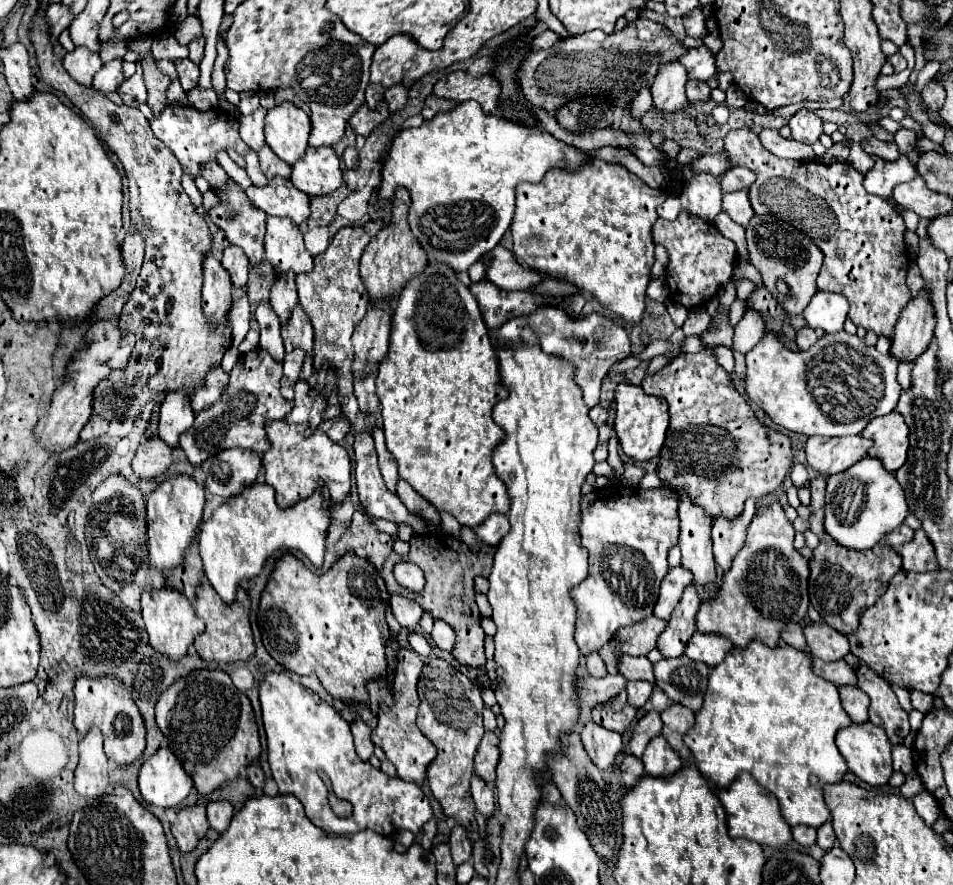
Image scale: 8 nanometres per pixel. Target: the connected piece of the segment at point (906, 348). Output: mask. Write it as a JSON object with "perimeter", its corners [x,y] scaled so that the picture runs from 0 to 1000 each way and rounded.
{"perimeter":[[[967,329],[944,354],[944,360],[940,363],[938,369],[934,401],[940,408],[959,410],[961,403],[965,403],[965,399],[974,394],[978,381],[980,381],[978,345],[974,329]]]}

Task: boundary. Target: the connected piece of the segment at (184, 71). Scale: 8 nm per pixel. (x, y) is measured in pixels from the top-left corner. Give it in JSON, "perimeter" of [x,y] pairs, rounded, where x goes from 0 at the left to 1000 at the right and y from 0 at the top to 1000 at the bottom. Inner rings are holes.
{"perimeter":[[[183,67],[185,80],[187,80],[187,89],[191,94],[193,103],[199,103],[206,98],[208,94],[208,73],[204,73],[199,67]]]}

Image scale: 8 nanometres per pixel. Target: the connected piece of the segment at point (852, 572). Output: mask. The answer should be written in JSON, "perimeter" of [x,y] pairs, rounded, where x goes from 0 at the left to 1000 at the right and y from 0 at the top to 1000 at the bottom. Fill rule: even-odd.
{"perimeter":[[[856,539],[850,544],[852,557],[852,584],[850,598],[858,605],[860,616],[854,620],[850,638],[850,681],[860,690],[863,699],[881,715],[894,715],[900,708],[900,699],[913,684],[919,681],[923,672],[928,672],[934,654],[944,645],[944,627],[930,614],[921,614],[911,623],[896,623],[879,616],[867,600],[865,600],[865,559],[867,559],[867,544],[865,539]]]}

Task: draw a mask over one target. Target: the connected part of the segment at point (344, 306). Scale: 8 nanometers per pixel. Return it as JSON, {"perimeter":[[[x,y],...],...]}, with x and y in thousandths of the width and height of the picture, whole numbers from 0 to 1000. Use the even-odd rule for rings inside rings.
{"perimeter":[[[386,250],[384,254],[378,254],[378,256],[357,259],[350,266],[346,279],[338,288],[329,290],[329,304],[325,308],[311,311],[315,345],[323,354],[327,369],[329,369],[329,392],[340,394],[344,390],[350,390],[350,394],[355,394],[353,397],[353,417],[357,421],[355,451],[359,458],[359,467],[367,480],[374,476],[374,469],[376,469],[376,453],[369,444],[367,412],[369,412],[371,394],[369,394],[367,381],[369,381],[374,367],[380,363],[380,358],[386,351],[386,333],[384,333],[382,320],[376,308],[376,295],[378,295],[382,279],[388,275],[388,270],[395,266],[395,261],[399,256],[401,256],[399,250]]]}

